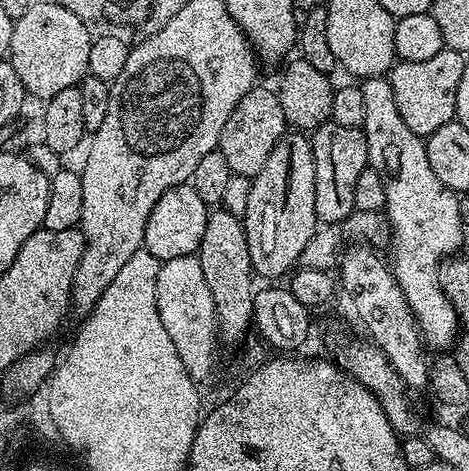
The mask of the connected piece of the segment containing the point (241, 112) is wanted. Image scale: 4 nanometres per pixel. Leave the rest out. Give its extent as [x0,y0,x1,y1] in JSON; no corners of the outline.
[216,85,288,179]

